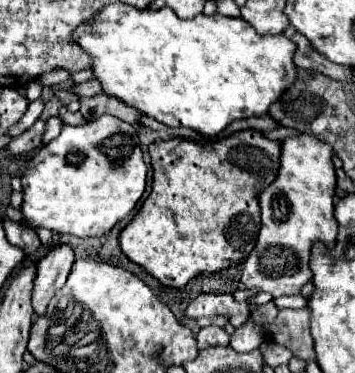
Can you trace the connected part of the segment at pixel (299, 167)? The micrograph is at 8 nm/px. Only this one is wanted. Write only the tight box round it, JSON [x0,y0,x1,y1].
[241,134,337,296]

